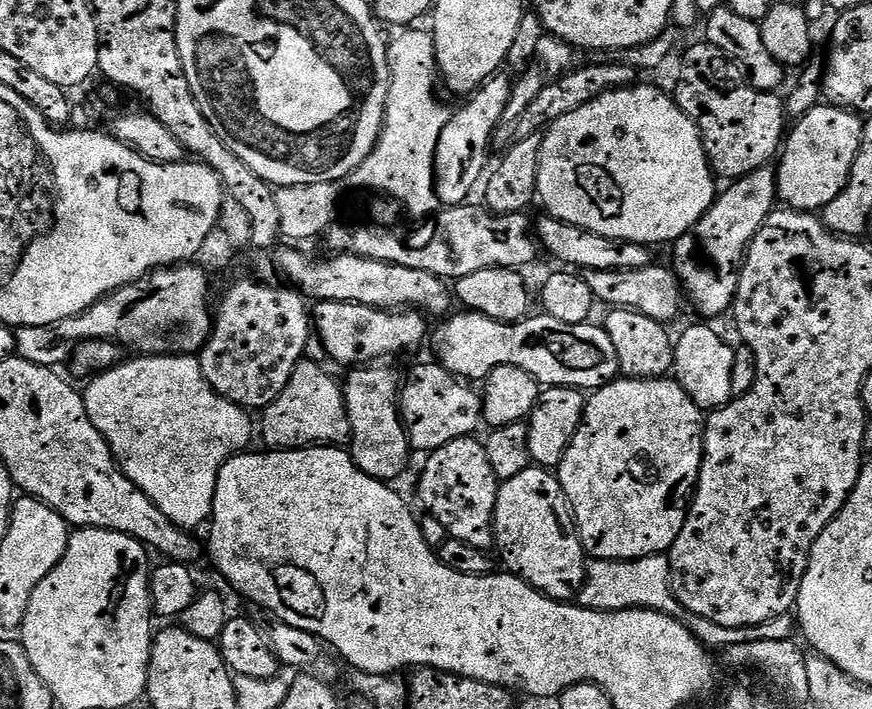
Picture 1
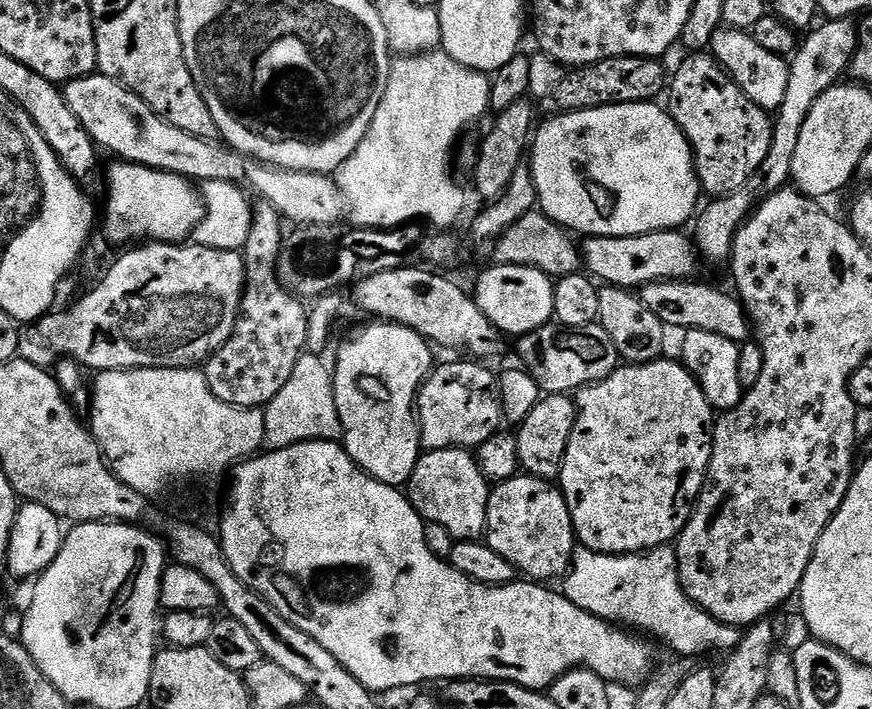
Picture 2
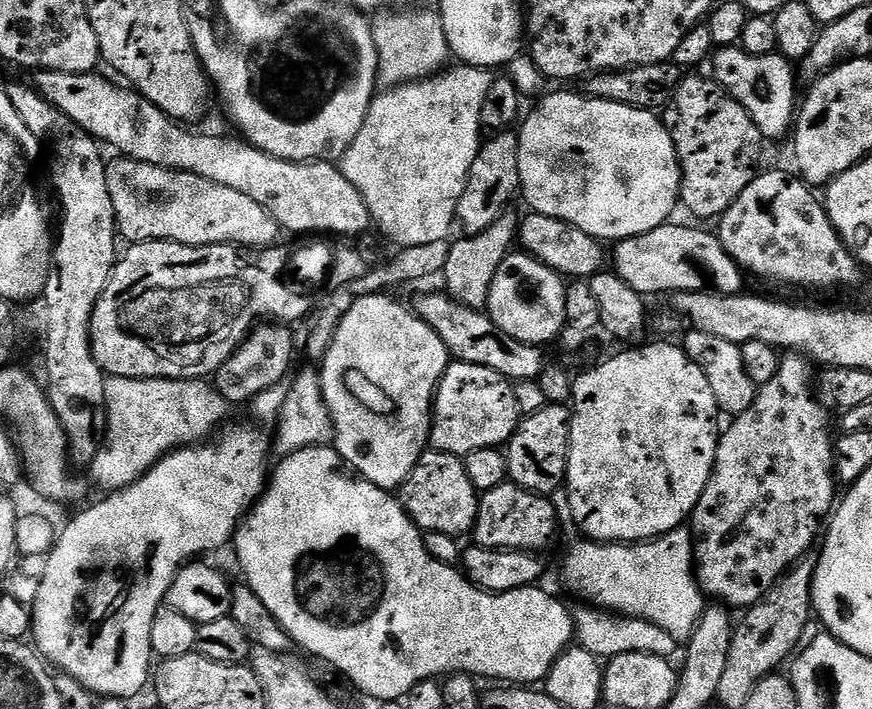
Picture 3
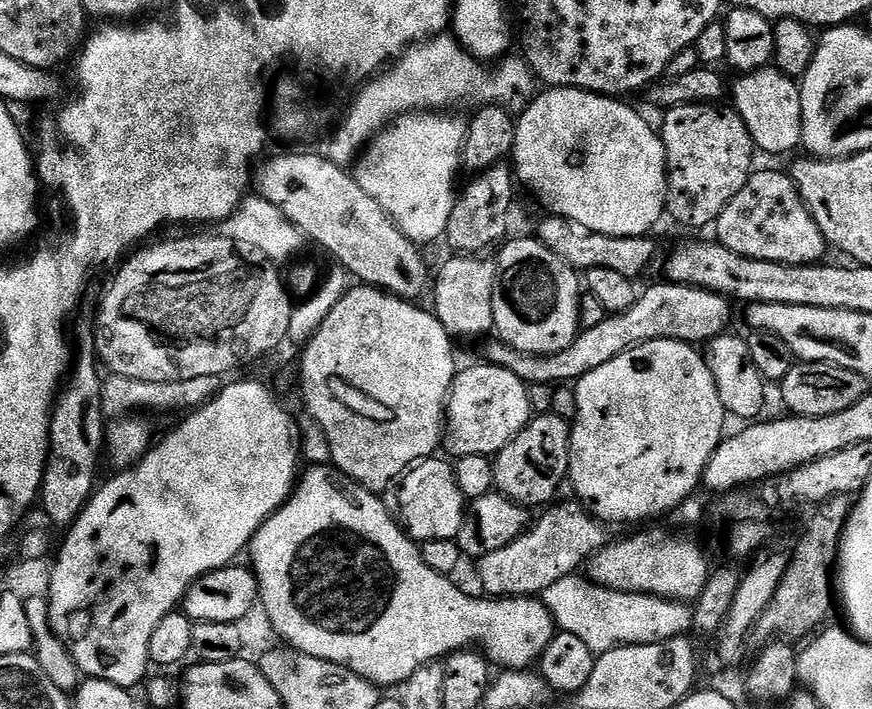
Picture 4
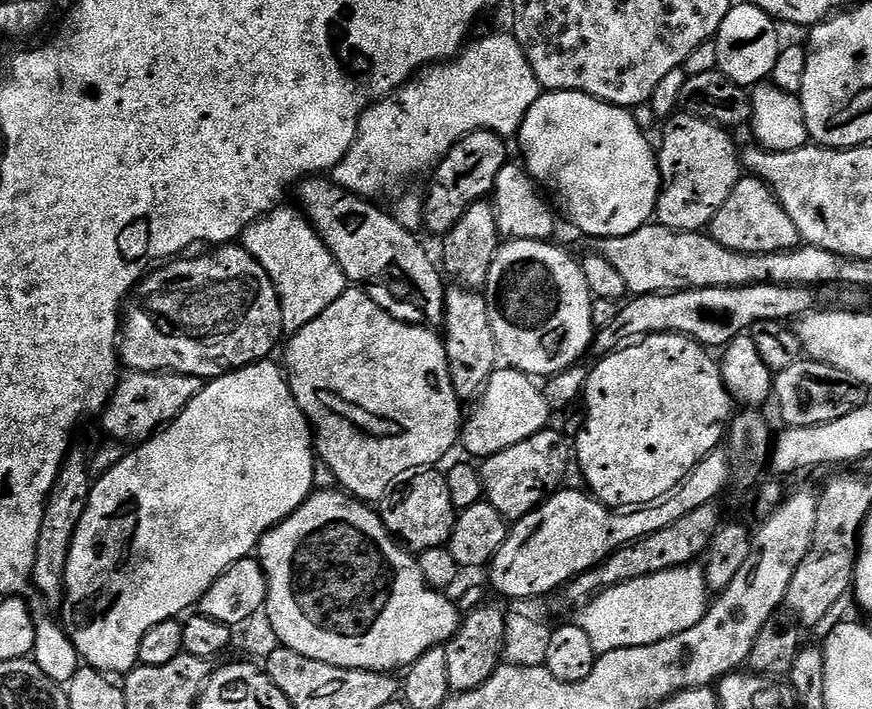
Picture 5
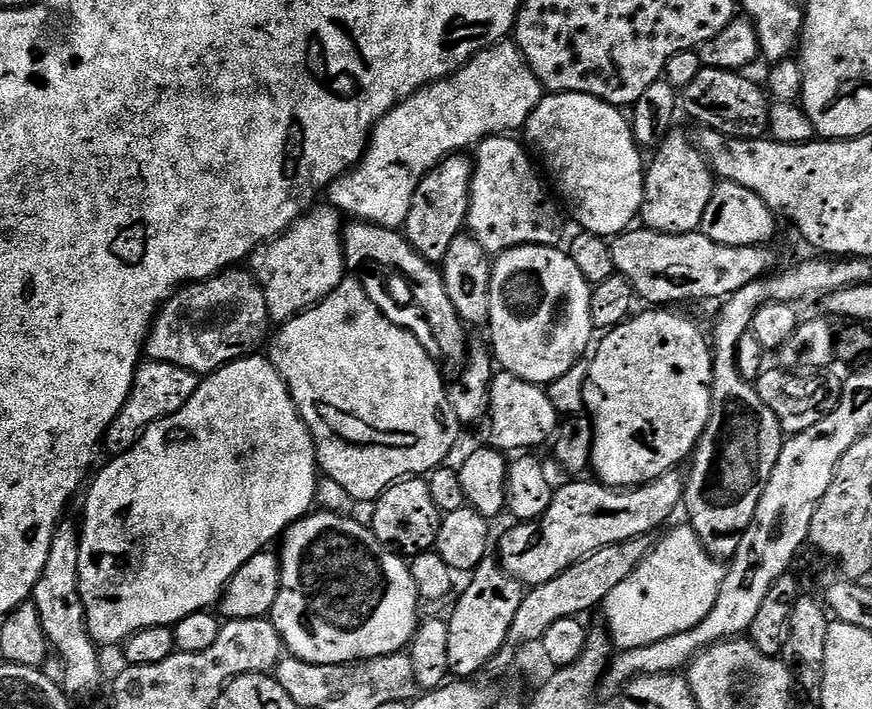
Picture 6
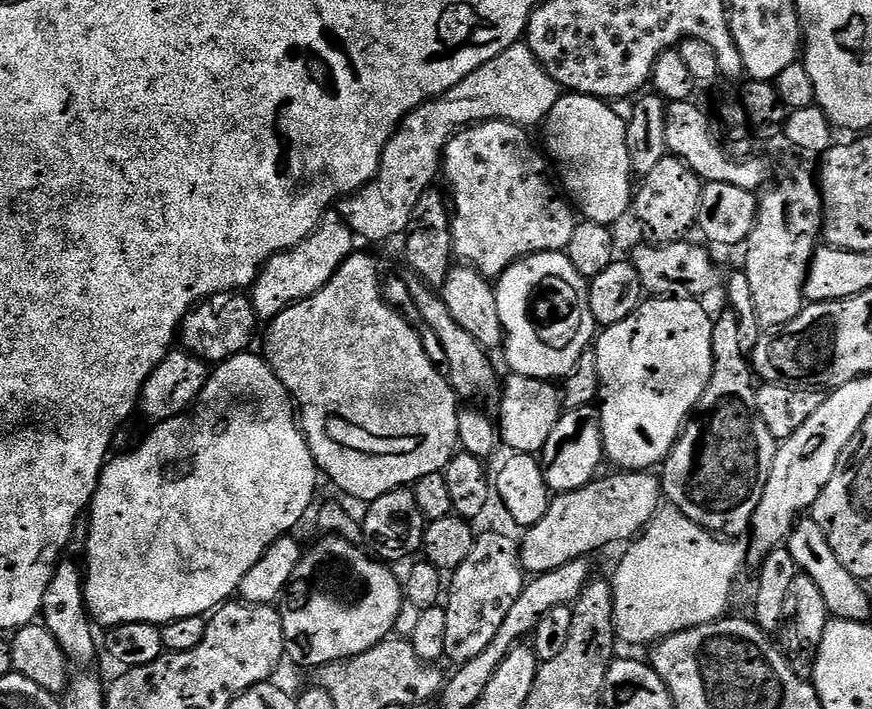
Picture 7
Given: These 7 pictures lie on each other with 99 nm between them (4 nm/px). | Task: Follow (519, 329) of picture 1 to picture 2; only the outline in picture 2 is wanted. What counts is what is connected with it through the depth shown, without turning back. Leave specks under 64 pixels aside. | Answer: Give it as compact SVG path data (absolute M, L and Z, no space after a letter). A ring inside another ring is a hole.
M549 322L517 339L518 356L545 395L569 395L590 383L604 380L619 367L614 342L599 324L564 328Z

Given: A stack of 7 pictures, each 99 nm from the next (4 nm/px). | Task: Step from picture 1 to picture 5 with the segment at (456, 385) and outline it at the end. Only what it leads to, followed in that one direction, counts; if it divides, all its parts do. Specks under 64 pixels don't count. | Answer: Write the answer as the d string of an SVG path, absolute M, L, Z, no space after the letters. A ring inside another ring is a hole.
M497 367L472 406L472 413L469 416L467 413L458 440L462 448L464 444L465 450L477 458L493 456L510 446L518 446L518 442L526 442L526 438L538 434L550 424L550 409L541 385L517 368Z

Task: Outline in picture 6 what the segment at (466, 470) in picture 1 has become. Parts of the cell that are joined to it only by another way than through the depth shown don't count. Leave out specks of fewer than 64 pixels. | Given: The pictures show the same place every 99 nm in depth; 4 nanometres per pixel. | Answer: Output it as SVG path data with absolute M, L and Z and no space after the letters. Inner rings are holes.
M405 478L390 485L379 500L375 501L370 519L372 533L392 552L405 558L431 552L436 547L442 513L432 497L432 491L424 478Z

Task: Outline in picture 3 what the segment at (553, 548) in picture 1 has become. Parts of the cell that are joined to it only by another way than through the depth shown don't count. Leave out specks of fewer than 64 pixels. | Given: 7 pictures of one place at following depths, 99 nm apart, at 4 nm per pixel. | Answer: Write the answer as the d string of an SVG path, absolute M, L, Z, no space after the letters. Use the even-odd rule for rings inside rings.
M505 482L502 486L483 493L480 496L480 505L476 515L475 543L482 548L495 548L509 552L543 553L543 548L550 547L556 540L556 508L548 500L551 499L547 495L528 492L511 482Z

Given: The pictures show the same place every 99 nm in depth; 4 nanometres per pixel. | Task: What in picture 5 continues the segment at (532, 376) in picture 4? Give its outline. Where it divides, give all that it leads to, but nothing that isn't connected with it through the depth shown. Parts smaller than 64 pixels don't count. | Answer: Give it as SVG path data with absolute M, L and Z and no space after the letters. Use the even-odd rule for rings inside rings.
M750 284L746 288L683 288L680 292L655 292L645 296L633 295L621 307L618 318L614 318L614 322L602 326L595 333L594 352L597 352L595 354L597 357L603 358L629 342L635 342L646 336L657 336L663 332L689 336L697 344L703 344L712 350L715 348L720 350L735 336L745 335L752 325L758 322L763 320L792 322L808 312L817 311L816 292L815 287L806 284Z

